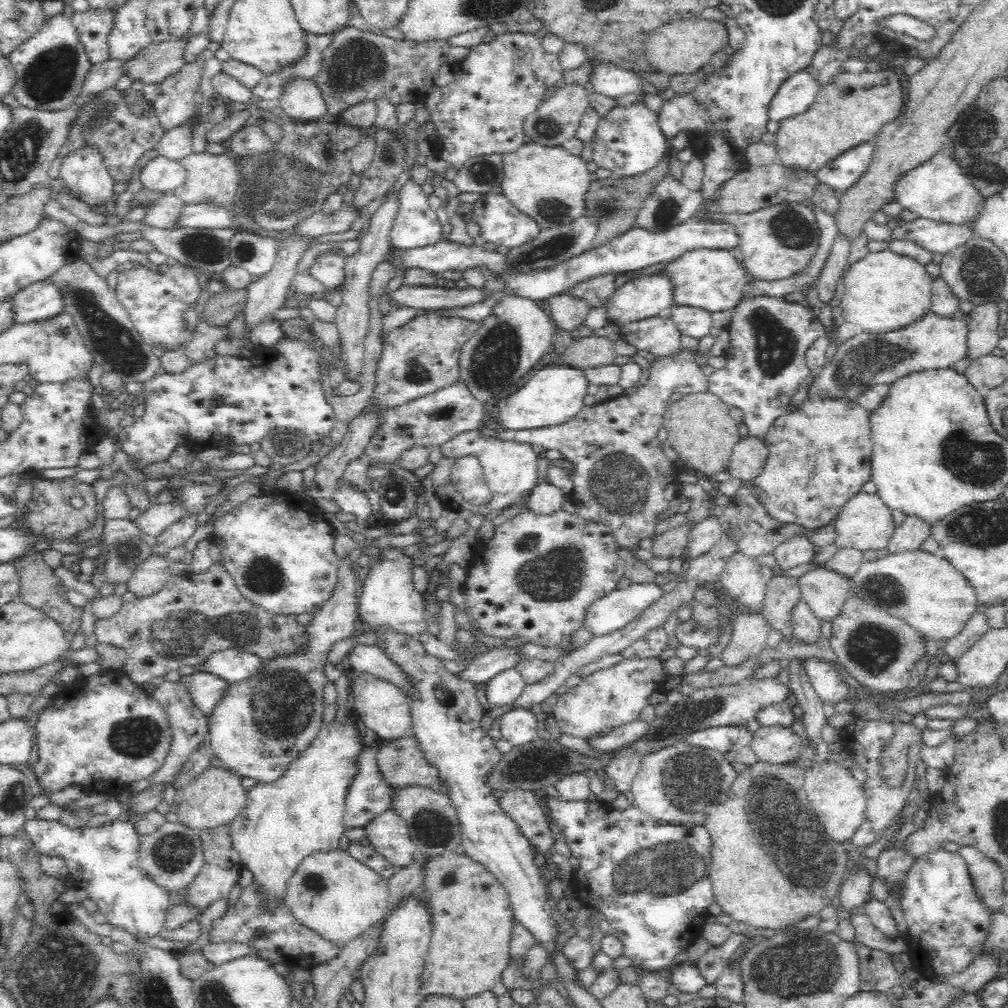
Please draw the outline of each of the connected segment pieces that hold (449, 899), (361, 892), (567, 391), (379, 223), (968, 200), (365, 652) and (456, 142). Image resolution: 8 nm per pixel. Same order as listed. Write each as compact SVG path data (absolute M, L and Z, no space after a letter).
M440 850L430 854L420 863L422 871L421 892L417 896L424 912L428 913L430 928L429 951L422 976L428 994L450 994L456 998L468 998L493 988L511 958L511 940L515 914L510 897L502 882L487 866L472 860L463 850Z
M316 850L302 858L284 882L282 899L298 922L340 946L382 920L388 900L387 880L347 850Z
M570 365L546 366L546 368L540 366L540 369L531 370L524 377L521 388L498 400L496 412L499 430L519 431L568 422L568 418L576 414L583 405L587 386L582 371Z
M395 194L390 195L384 203L374 212L371 219L371 226L365 236L362 236L360 246L356 250L356 254L345 256L345 282L344 288L340 293L340 304L336 306L336 314L334 322L337 323L339 329L342 349L351 362L351 374L354 380L358 379L363 361L363 341L367 336L367 328L369 325L369 310L370 310L370 286L372 284L372 276L376 272L376 268L382 264L389 254L391 245L388 243L387 237L392 227L393 214L396 211L397 203L394 198Z
M936 152L908 170L901 171L892 182L892 201L920 218L965 225L973 211L983 206L980 193L970 185L970 179L962 173L956 161L946 152Z
M356 644L347 654L352 669L379 675L396 684L402 691L405 690L405 678L402 678L400 669L396 669L396 665L388 661L380 649L376 649L376 645Z
M504 33L503 35L498 35L496 38L489 43L482 43L478 46L472 47L470 49L469 55L458 64L460 68L456 68L454 70L453 82L450 82L445 87L441 88L441 98L434 111L430 116L430 121L435 124L435 131L433 134L433 142L436 146L436 155L439 158L446 160L447 163L453 165L455 168L460 168L464 162L466 162L469 158L479 157L484 155L491 154L502 154L504 152L508 152L510 150L516 150L518 146L522 146L524 144L524 136L525 132L523 123L525 122L525 118L532 113L536 112L536 109L540 106L540 103L546 98L544 94L546 94L546 89L554 86L558 80L562 79L563 70L560 69L560 63L558 63L558 57L556 54L548 54L544 49L542 49L541 39L538 38L535 34L532 33Z

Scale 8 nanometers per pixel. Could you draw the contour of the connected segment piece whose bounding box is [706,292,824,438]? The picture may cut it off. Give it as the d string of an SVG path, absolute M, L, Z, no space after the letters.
M743 294L740 302L732 308L731 322L726 327L730 333L730 344L725 349L723 357L726 359L724 368L715 369L707 376L707 390L717 394L730 407L740 408L743 413L743 422L749 433L763 438L768 426L788 410L790 398L810 375L806 367L805 355L810 346L824 335L824 326L812 308L806 304L788 302L783 297L774 297L770 294Z

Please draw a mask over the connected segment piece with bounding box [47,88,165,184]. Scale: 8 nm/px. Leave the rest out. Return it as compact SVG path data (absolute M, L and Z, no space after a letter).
M114 88L98 93L98 98L87 102L85 106L80 111L79 117L72 123L71 133L61 146L56 158L51 162L47 175L50 179L57 179L60 175L61 162L68 152L86 146L86 144L93 144L100 147L112 182L126 184L134 176L138 160L148 150L155 149L165 134L156 119L152 102L145 99L141 91L130 88L122 92Z

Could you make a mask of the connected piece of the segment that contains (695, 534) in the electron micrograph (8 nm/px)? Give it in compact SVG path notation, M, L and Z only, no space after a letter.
M716 515L706 517L690 531L685 556L691 559L704 554L717 542L720 542L722 537L723 530L718 525L718 521L716 521Z

